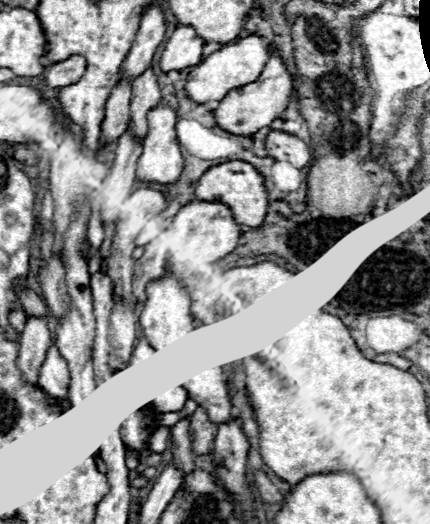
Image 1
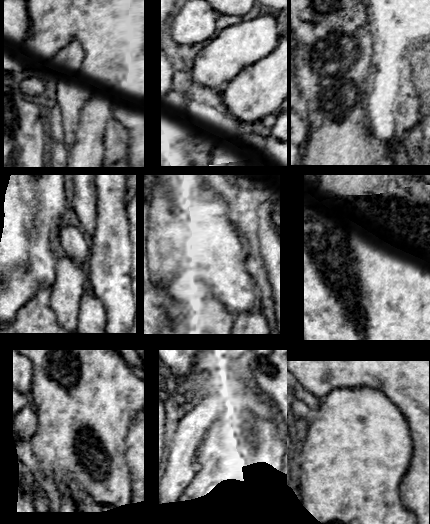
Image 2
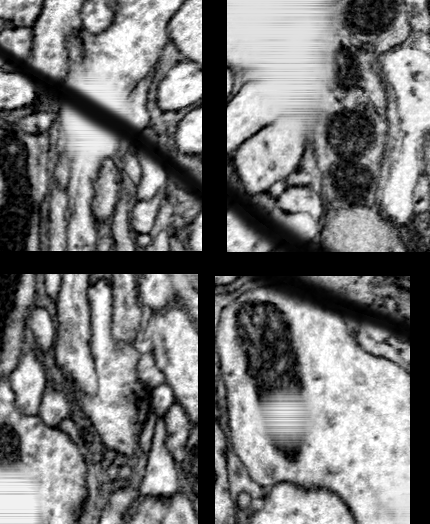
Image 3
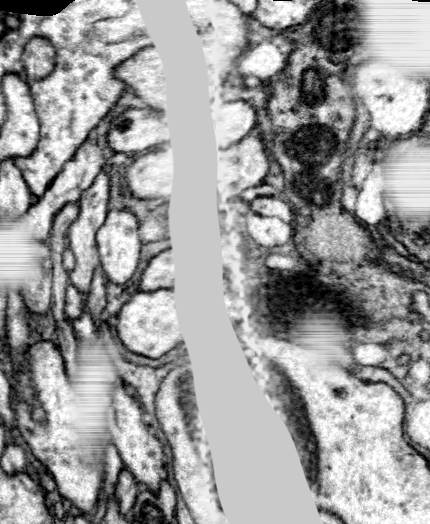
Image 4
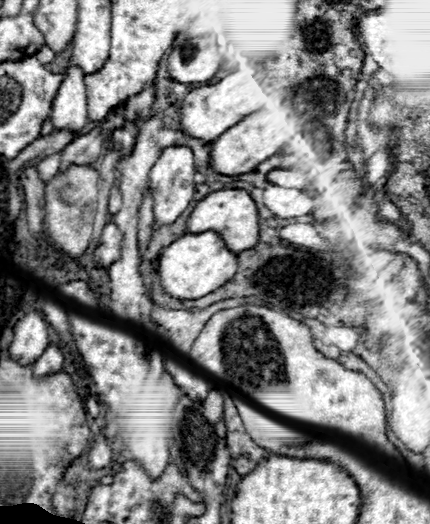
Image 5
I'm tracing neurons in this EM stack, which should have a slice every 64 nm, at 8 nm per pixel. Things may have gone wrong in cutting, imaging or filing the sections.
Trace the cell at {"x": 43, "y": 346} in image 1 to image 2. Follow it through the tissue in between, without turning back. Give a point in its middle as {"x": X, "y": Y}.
{"x": 68, "y": 291}

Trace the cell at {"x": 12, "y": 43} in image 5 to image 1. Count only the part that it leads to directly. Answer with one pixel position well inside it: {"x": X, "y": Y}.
{"x": 16, "y": 40}

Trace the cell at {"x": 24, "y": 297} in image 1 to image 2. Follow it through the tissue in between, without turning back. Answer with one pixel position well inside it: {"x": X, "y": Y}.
{"x": 72, "y": 241}

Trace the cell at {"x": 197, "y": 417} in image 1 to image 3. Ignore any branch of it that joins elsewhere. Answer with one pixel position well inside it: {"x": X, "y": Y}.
{"x": 179, "y": 427}

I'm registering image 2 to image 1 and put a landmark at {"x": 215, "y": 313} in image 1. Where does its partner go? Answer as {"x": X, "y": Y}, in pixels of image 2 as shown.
{"x": 256, "y": 215}

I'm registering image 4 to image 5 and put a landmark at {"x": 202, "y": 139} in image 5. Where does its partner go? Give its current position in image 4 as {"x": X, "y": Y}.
{"x": 146, "y": 204}

